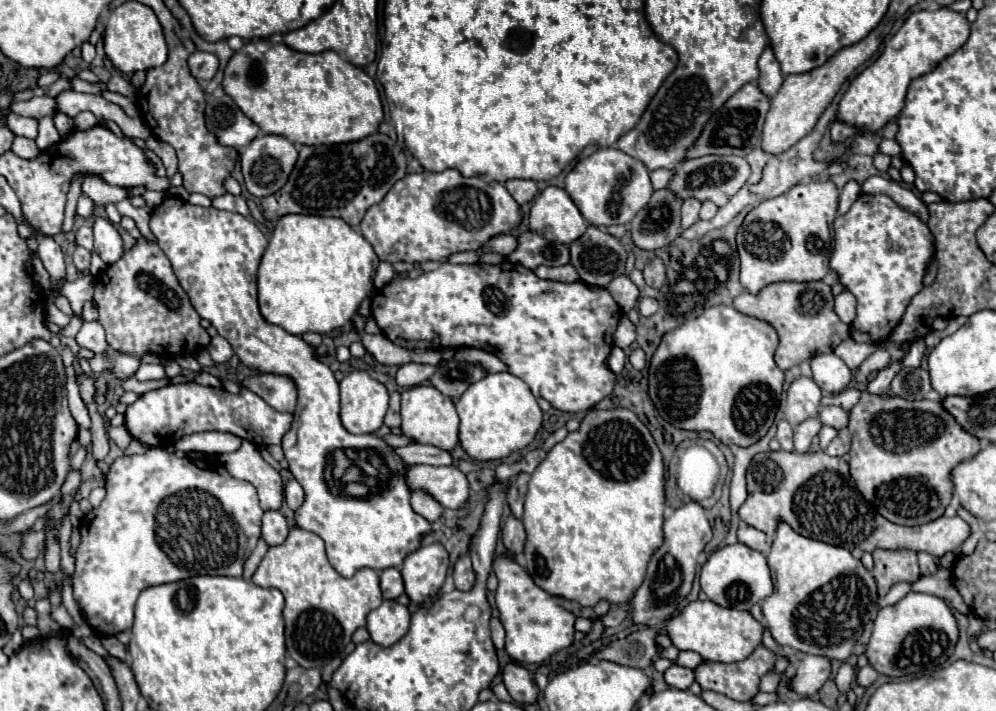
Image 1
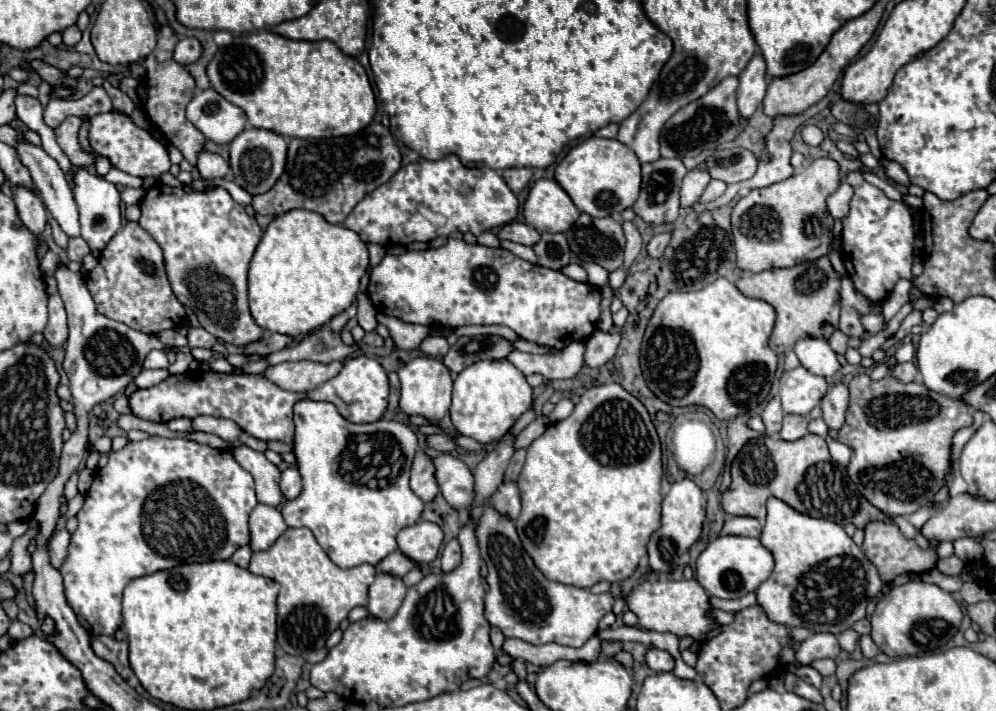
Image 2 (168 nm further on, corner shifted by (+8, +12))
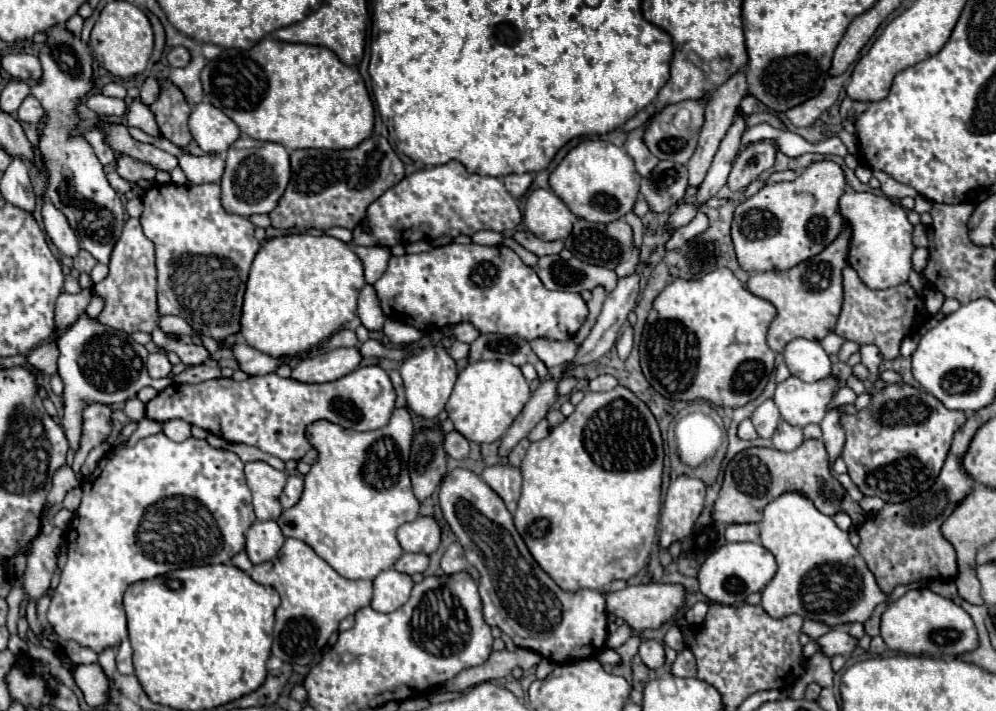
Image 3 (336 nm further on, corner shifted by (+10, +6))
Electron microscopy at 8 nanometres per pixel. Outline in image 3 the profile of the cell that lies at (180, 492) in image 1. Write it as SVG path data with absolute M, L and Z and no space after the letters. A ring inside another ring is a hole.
M154 434L138 440L134 448L126 448L124 444L114 446L100 460L98 470L82 482L84 496L80 508L64 532L72 544L48 608L48 624L58 638L76 640L96 654L108 646L118 646L122 636L126 636L122 594L130 584L178 568L224 564L244 550L244 532L256 516L242 468L244 462L234 452L216 450L198 438L172 442L164 434Z

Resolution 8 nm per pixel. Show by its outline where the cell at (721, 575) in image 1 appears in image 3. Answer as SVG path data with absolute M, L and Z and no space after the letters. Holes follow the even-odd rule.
M734 542L734 544L724 544L718 548L706 562L700 566L698 572L698 584L700 592L710 600L718 604L728 604L728 606L738 606L746 600L748 594L760 592L774 576L774 556L760 544L754 542Z

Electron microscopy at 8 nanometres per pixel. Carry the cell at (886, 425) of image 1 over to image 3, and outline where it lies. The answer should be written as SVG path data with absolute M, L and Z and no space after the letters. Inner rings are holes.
M888 384L880 392L872 394L870 404L864 410L856 412L854 416L842 416L842 428L846 432L842 458L848 466L848 476L864 496L878 496L888 504L906 502L934 484L948 456L952 436L964 422L964 412L948 410L932 394L908 384Z

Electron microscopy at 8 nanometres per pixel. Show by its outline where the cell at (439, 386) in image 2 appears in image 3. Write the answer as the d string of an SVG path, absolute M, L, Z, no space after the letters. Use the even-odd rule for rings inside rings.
M440 344L426 346L402 362L400 376L402 376L404 388L406 388L406 408L422 418L432 420L444 410L444 406L450 398L450 392L456 382L456 364Z

